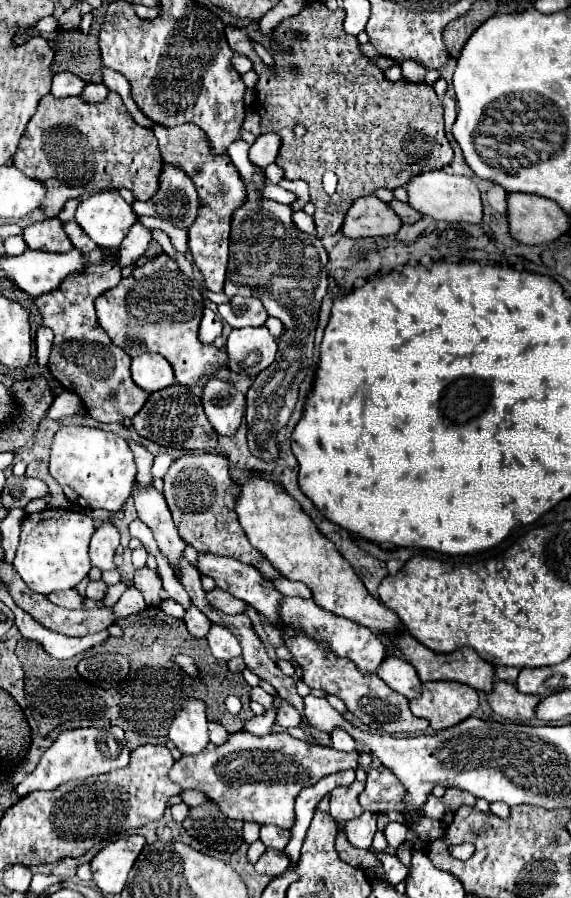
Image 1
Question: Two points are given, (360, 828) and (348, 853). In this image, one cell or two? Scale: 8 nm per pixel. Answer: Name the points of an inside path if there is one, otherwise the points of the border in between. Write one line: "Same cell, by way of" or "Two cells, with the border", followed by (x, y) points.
Two cells, with the border (341, 828), (343, 833), (345, 834), (345, 837), (348, 838), (348, 840), (350, 841), (350, 844), (353, 844), (356, 848), (369, 850)

